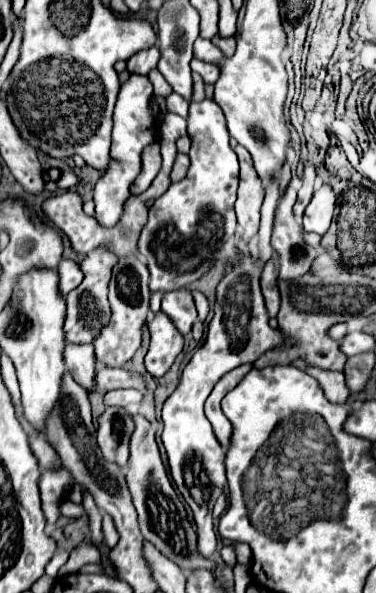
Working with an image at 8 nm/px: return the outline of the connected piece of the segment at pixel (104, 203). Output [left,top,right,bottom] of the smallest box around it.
[93,74,157,228]

